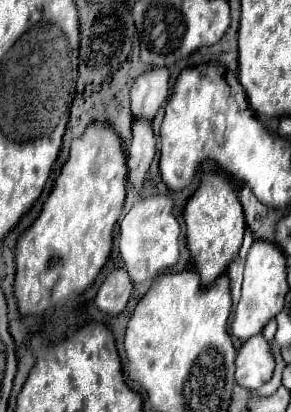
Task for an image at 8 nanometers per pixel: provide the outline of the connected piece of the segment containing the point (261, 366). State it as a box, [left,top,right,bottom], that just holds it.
[235,335,275,391]

